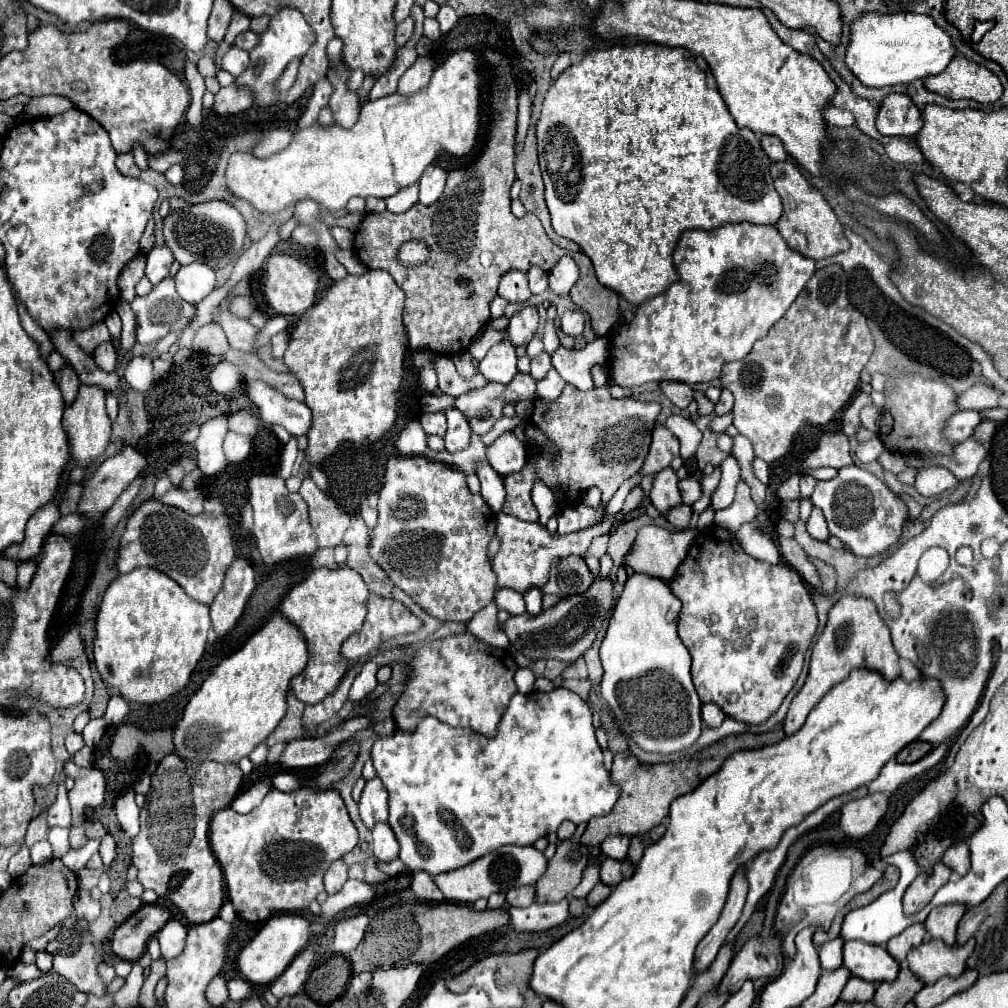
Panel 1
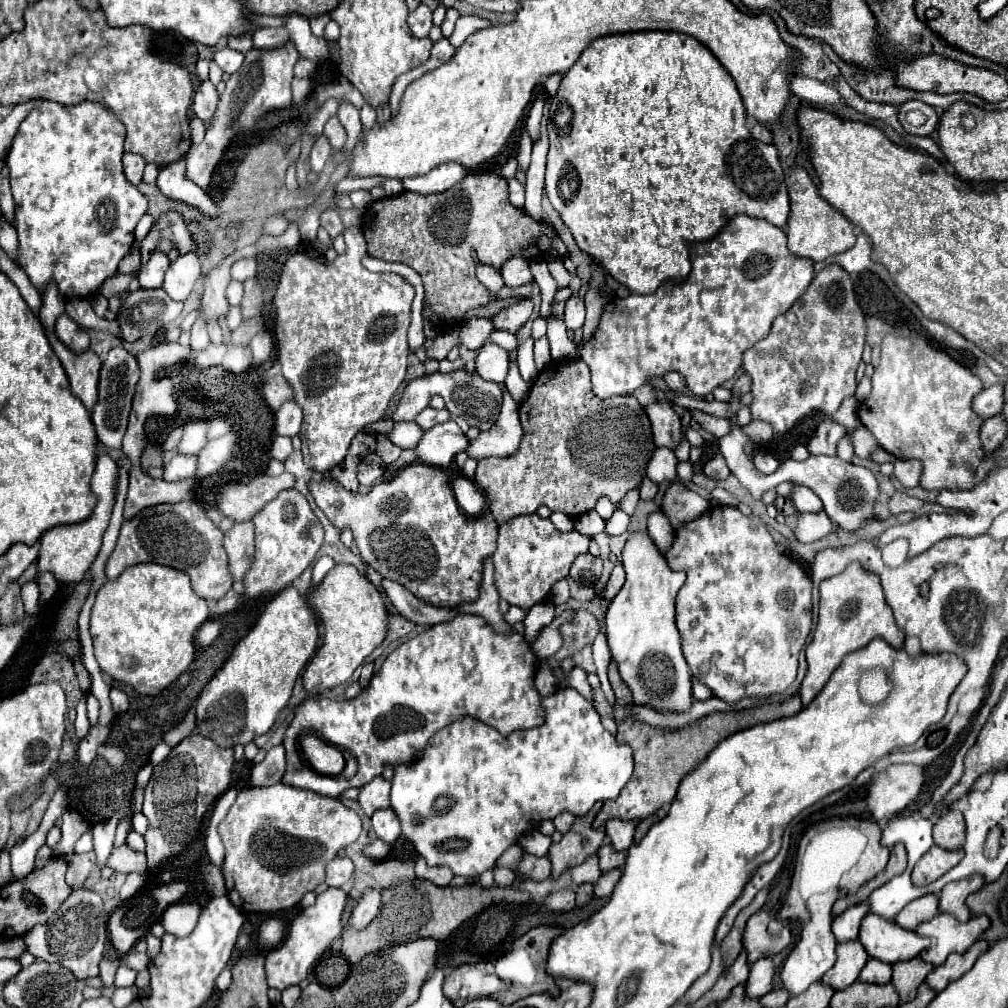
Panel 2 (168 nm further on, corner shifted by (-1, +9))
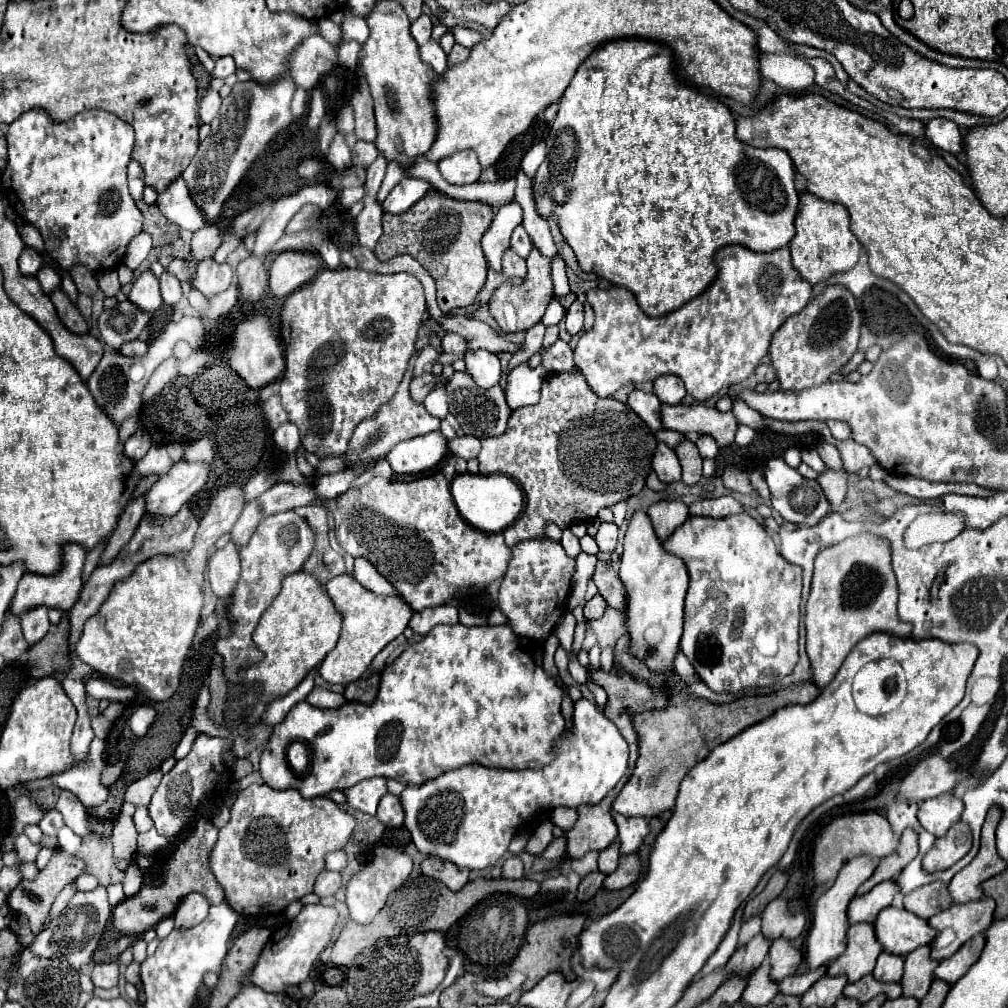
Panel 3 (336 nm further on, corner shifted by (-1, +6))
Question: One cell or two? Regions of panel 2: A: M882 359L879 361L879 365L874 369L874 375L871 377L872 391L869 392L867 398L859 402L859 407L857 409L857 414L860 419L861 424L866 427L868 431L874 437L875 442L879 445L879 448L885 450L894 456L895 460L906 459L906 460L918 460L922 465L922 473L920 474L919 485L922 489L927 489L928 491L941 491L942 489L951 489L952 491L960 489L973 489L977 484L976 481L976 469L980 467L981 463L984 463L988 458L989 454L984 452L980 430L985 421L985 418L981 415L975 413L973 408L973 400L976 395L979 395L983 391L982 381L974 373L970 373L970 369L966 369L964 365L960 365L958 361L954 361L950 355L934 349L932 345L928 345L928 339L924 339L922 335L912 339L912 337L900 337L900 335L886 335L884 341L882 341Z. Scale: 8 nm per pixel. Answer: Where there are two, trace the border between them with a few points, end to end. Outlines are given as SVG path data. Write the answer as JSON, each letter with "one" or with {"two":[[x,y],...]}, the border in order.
{"A":"one"}

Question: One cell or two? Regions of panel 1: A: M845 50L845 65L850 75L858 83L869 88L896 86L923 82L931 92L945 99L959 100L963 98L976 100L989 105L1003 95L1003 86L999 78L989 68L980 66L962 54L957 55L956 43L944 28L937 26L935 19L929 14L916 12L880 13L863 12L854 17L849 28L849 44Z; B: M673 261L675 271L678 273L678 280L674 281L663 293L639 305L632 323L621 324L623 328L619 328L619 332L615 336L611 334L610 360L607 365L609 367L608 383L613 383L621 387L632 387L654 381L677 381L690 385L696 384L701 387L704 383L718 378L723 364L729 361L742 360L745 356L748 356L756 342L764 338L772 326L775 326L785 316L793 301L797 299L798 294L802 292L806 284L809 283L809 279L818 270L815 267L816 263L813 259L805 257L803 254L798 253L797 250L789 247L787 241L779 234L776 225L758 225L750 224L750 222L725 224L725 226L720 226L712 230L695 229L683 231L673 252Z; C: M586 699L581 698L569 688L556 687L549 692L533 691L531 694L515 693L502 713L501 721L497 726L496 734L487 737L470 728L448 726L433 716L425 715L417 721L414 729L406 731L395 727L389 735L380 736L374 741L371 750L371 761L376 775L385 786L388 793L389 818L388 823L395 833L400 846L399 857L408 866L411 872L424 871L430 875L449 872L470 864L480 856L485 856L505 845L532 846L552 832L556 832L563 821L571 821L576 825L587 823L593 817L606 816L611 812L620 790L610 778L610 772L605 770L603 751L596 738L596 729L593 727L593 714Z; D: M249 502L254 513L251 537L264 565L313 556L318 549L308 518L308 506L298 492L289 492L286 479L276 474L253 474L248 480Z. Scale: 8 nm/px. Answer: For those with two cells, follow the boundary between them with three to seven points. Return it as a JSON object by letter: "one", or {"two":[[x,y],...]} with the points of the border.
{"A":{"two":[[956,54],[945,69],[939,74],[930,75],[923,82]]},"B":"one","C":"one","D":"one"}

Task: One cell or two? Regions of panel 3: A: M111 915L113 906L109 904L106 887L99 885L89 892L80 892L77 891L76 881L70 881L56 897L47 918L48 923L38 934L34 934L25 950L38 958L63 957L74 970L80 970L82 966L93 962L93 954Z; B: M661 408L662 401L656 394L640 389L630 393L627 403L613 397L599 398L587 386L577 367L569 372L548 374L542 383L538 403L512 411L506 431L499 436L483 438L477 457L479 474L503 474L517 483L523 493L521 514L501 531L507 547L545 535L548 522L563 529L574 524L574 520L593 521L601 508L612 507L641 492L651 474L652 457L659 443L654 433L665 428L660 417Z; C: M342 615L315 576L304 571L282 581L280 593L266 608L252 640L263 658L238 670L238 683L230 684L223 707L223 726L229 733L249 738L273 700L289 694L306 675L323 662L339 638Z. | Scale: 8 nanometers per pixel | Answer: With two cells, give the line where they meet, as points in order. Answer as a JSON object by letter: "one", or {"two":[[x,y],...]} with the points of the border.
{"A":{"two":[[77,891],[69,899],[65,907],[48,921]]},"B":{"two":[[627,403],[640,418],[653,433]]},"C":"one"}

